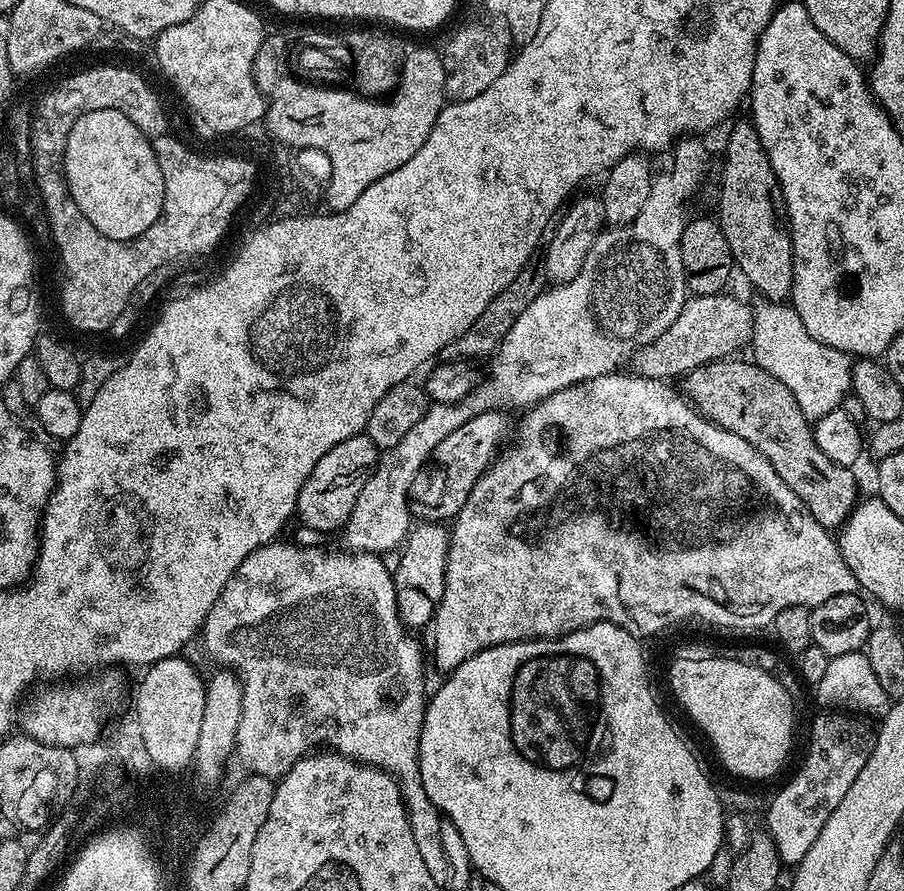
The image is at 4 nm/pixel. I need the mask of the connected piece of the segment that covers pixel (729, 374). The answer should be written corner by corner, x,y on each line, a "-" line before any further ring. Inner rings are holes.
729,358
727,360
715,360
709,364
698,366
694,371
683,377
682,392
685,397
694,405
697,412
701,416
711,420
712,423
722,426
726,430
730,430
734,434
738,434
738,438
746,438
746,442
750,442
750,446
754,446
754,450
758,450
766,458
766,462
770,462
770,466
774,466
774,470
778,470
778,478
782,478
782,482
786,482
786,486
790,486
790,490
794,490
794,494
798,494
798,498
804,501
804,505
810,510
810,514
820,523
823,528
836,530
843,525
844,521
852,515
852,509
858,503
858,495
856,496
856,476
852,473
853,469
847,464
839,464
830,458
826,458
826,454
822,454
822,450
818,450
816,445
816,437
814,435
813,425
806,417
803,416
802,410
799,409
798,403
794,400
794,396
790,394
790,390
786,388
773,374
767,373
766,370
753,363
751,359
740,360
744,358

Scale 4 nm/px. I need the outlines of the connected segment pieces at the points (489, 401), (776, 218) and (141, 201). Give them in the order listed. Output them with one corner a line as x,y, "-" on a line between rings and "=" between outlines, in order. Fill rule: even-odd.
681,138
676,141
671,149
672,168
668,168
665,172
657,171
652,178
650,186
650,198
646,198
646,206
638,214
638,218
634,218
630,224
622,224
619,226
609,227
607,230
601,231
597,236
594,246
590,246
590,254
586,254
586,262
582,262
582,270
578,270
578,274
574,278
557,283
555,286
545,287
538,298
534,298
534,302
530,302
530,306
526,306
526,310
522,310
522,314
518,314
518,322
514,322
514,326
510,326
510,330
506,334
506,338
502,338
502,342
497,346
494,355
491,357
492,373
488,377
481,379
476,385
476,389
470,393
465,400
460,400
457,404
437,404
433,403
424,411
422,418
418,422
414,422
413,429
410,434
406,434
406,438
402,438
402,442
398,442
398,446
387,449
376,462
376,469
370,474
370,478
366,478
366,486
362,486
362,491
358,493
358,502
354,502
354,510
350,514
347,524
342,529
342,537
349,549
353,552
375,552
377,554
399,549
403,545
409,531
410,523
410,497
412,494
412,483
414,478
418,478
418,474
424,469
429,460
432,459
432,451
438,446
438,442
442,442
442,438
447,438
449,434
454,434
454,430
458,430
458,426
462,426
462,422
470,422
470,418
474,418
483,412
494,412
497,410
509,410
508,408
527,409
529,406
544,400
550,394
554,394
563,388
569,388
574,384
580,384
583,380
593,380
599,376
605,376
611,372
617,371
621,367
620,363
627,361
636,349
649,344
664,335
664,331
674,322
674,318
678,318
678,314
682,310
684,301
690,295
690,281
682,266
682,250
680,243
683,242
683,230
690,221
688,214
688,199
697,190
700,183
704,180
704,171
708,168
708,152
704,149
704,144
700,138
=
738,123
730,132
724,156
717,221
728,242
732,259
765,301
784,302
792,295
794,258
792,237
787,232
784,199
755,125
=
90,110
74,122
70,134
66,138
66,154
64,155
64,177
68,183
74,202
78,202
78,210
90,218
94,230
106,234
106,238
115,240
133,240
138,238
162,214
164,201
164,179
158,166
158,158
152,149
152,140
144,135
126,114
118,110

